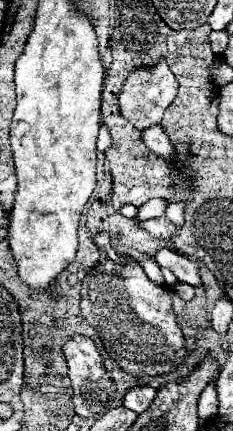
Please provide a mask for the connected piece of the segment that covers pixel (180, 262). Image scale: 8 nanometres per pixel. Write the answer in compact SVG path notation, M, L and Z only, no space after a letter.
M162 247L162 249L156 253L154 259L156 259L156 263L158 263L160 267L170 269L170 271L178 277L178 281L190 283L190 285L194 285L194 287L204 287L204 281L202 281L202 277L200 277L200 269L198 269L198 265L196 265L194 259L190 259L190 257L186 257L186 255L180 255L178 251L174 251L174 249L170 249L170 247Z

